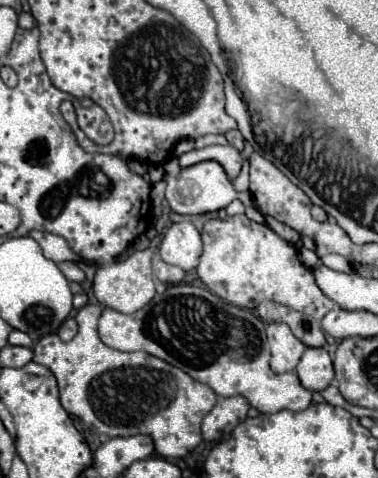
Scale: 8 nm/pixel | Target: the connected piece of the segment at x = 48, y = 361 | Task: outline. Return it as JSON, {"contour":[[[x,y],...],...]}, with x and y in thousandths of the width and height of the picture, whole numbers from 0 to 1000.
{"contour":[[[222,638],[217,646],[201,651],[201,676],[206,676],[206,697],[185,718],[169,718],[153,709],[153,701],[122,701],[101,713],[101,726],[90,722],[90,759],[106,759],[138,776],[153,801],[159,818],[159,843],[164,851],[212,872],[228,893],[238,893],[249,906],[270,906],[286,914],[333,914],[333,910],[392,910],[407,923],[407,939],[423,956],[439,960],[476,960],[497,944],[508,944],[529,923],[529,893],[524,885],[508,885],[508,868],[529,864],[540,872],[571,843],[571,822],[508,793],[497,780],[481,772],[429,755],[407,751],[402,743],[381,734],[354,734],[354,738],[328,738],[312,730],[296,730],[275,722],[259,705],[254,692],[254,672],[270,655],[270,638]]]}

